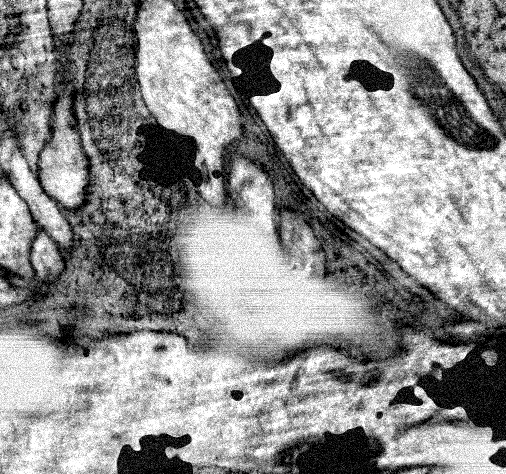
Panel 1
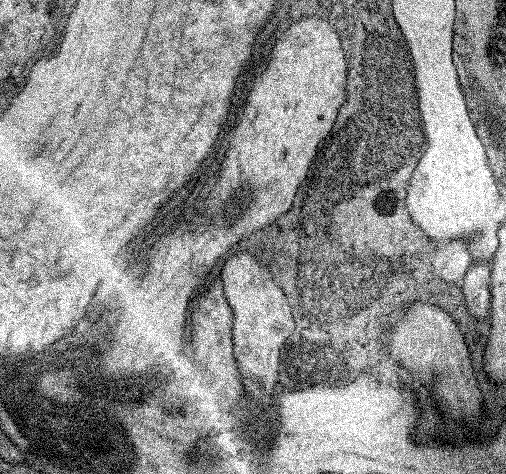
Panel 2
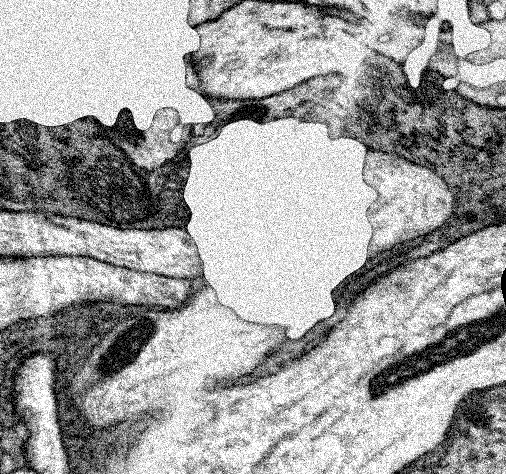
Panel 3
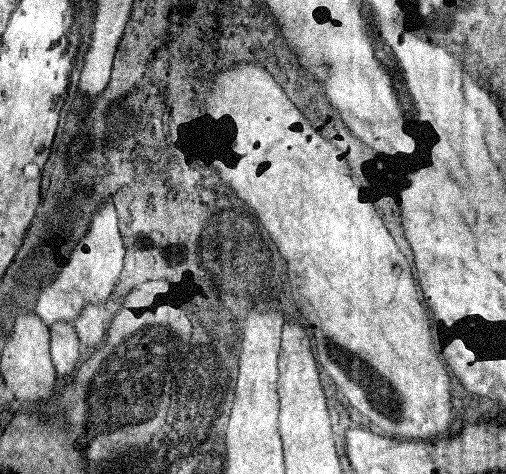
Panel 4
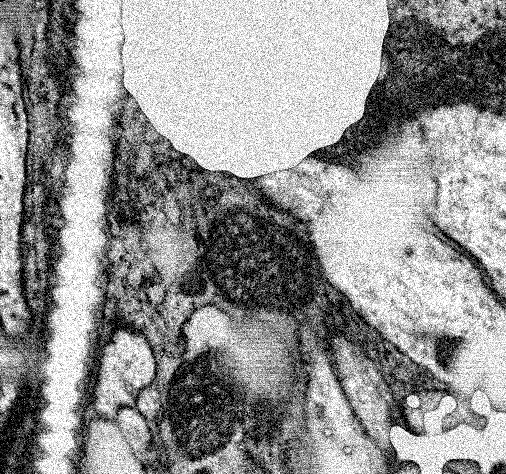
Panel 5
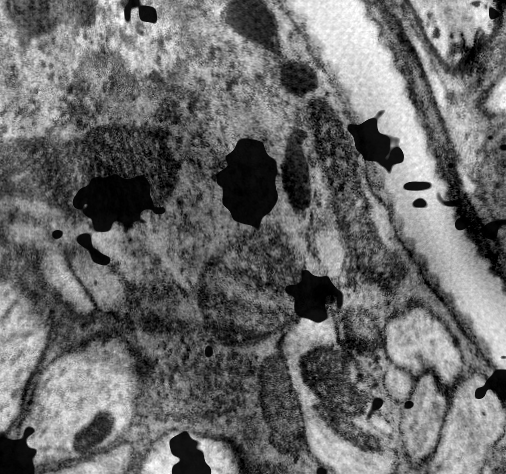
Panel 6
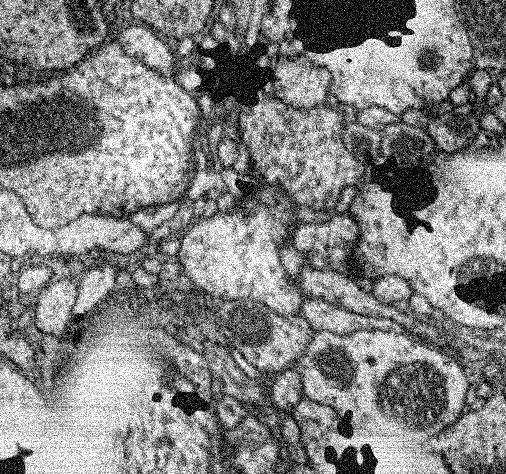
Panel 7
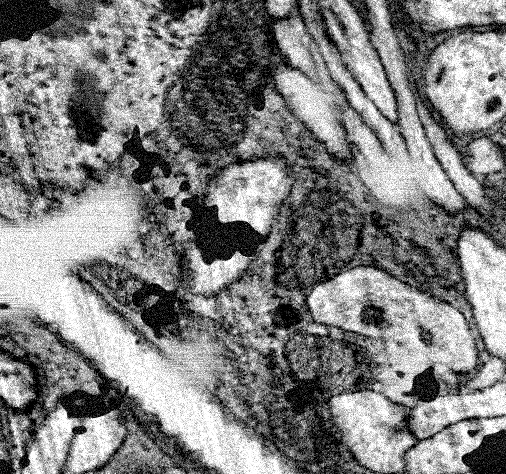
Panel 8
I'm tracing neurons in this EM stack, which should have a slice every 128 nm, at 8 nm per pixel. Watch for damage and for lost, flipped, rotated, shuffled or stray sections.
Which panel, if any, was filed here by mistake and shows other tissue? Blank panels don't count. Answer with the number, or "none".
7

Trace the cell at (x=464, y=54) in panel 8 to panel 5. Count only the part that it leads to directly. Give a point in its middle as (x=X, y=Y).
(x=434, y=301)

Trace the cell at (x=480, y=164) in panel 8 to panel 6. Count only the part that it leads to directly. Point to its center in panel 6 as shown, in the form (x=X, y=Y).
(x=110, y=466)

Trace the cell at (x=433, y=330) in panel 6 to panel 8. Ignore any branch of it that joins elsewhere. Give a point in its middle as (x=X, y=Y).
(x=376, y=430)

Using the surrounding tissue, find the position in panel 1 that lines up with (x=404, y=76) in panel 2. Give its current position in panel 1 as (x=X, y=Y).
(x=95, y=60)

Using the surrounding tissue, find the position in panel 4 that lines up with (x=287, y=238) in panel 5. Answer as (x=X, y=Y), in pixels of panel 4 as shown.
(x=283, y=260)

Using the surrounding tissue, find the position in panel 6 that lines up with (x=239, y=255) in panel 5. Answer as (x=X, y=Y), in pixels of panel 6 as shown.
(x=274, y=265)

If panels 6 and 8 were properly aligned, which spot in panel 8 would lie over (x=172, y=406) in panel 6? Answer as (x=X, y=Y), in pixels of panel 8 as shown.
(x=431, y=190)

